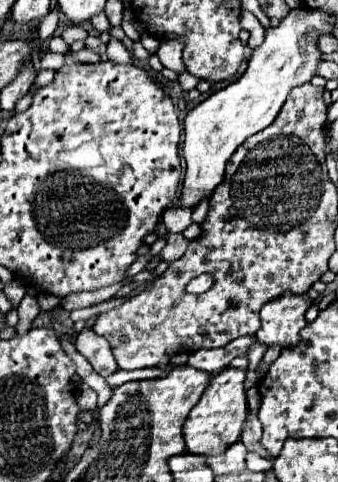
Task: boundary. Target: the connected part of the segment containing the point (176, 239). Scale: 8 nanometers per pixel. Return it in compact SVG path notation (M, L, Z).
M179 232L179 234L169 234L167 236L167 246L161 250L161 260L165 260L165 262L173 262L173 260L177 260L177 258L181 258L183 256L183 252L187 250L187 246L189 246L189 240Z

